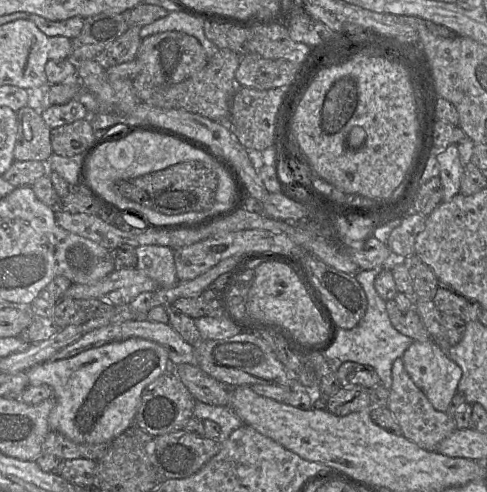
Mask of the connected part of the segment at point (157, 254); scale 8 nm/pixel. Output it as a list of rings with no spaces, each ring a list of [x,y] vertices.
[[[141,245],[136,247],[136,268],[155,280],[159,287],[171,287],[178,282],[174,251],[167,246]]]

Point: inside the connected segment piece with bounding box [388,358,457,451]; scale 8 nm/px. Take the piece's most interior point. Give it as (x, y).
(421, 423)

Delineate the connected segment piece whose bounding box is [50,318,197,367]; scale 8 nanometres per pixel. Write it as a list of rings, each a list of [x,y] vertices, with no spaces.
[[[147,318],[126,321],[122,323],[110,324],[98,329],[95,329],[85,335],[74,343],[62,348],[56,352],[51,358],[51,361],[70,358],[83,351],[97,348],[112,342],[124,341],[129,338],[142,338],[156,342],[163,346],[169,356],[171,367],[178,364],[193,364],[197,365],[197,358],[195,348],[189,344],[169,323],[154,322]]]

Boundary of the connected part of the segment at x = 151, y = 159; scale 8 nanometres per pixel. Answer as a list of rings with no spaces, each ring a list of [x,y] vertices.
[[[138,131],[119,140],[110,141],[98,147],[88,159],[88,166],[84,174],[84,179],[92,189],[94,195],[102,200],[102,205],[104,202],[109,202],[117,206],[120,211],[136,211],[145,217],[150,226],[151,224],[164,224],[182,219],[183,214],[162,214],[138,202],[124,198],[117,193],[117,181],[136,178],[148,173],[163,170],[180,162],[193,160],[198,160],[206,165],[211,165],[211,168],[218,177],[215,202],[230,205],[234,194],[233,183],[229,174],[217,162],[209,158],[202,151],[196,150],[177,139],[147,131]]]

